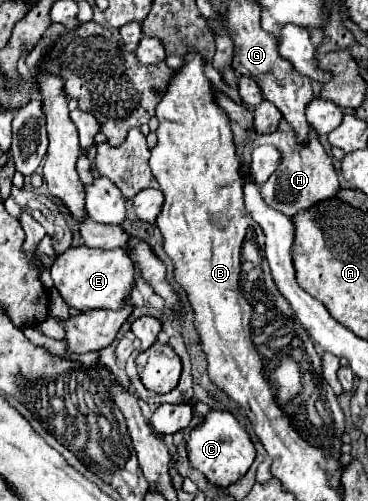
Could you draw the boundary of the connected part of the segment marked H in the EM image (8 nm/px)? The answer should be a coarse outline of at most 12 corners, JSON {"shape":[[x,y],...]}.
{"shape":[[282,118],[274,134],[282,166],[260,186],[266,204],[294,218],[338,194],[330,156],[318,142],[294,142]]}

